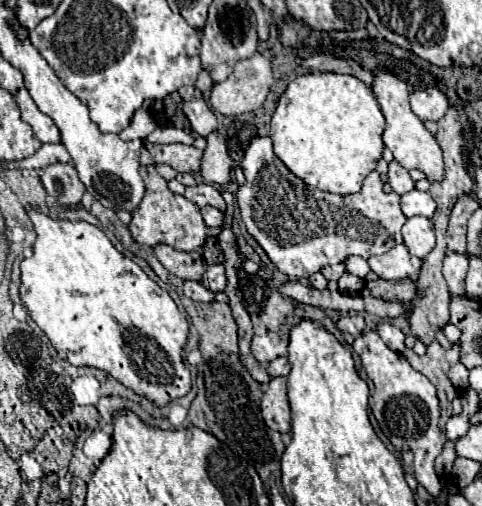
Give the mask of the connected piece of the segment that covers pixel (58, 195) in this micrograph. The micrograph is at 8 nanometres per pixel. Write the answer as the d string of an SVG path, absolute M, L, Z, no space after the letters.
M62 163L48 165L42 171L42 183L46 193L54 199L56 205L60 205L62 211L82 209L82 197L86 189L72 165L62 165Z

